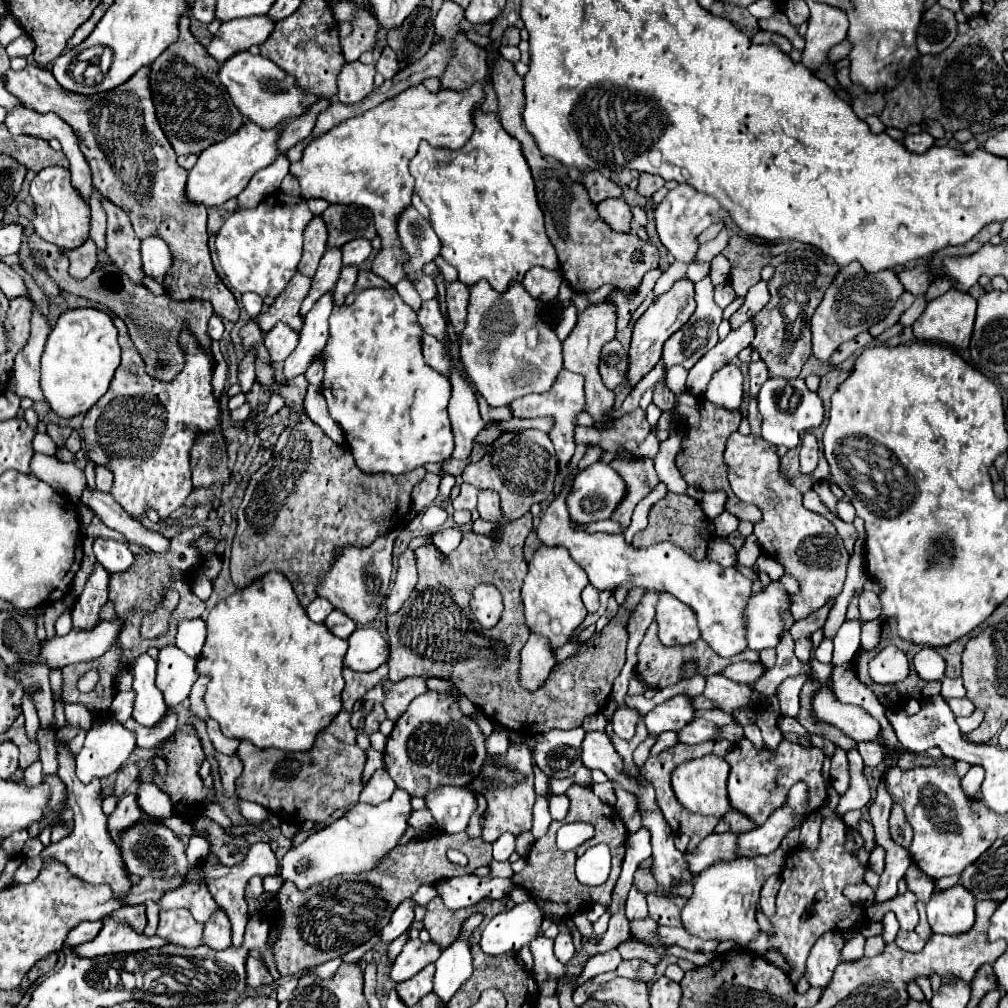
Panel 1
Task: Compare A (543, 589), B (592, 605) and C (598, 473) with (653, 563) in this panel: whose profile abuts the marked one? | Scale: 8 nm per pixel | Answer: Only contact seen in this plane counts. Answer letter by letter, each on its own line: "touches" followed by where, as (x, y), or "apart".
A: touches (571, 558)
B: touches (595, 587)
C: touches (568, 510)

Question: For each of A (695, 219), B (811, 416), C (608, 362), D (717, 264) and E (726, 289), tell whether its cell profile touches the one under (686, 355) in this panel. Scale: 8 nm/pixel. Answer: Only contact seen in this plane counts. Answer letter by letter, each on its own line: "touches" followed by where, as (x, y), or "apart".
A: touches (702, 278)
B: apart
C: apart
D: touches (710, 278)
E: touches (714, 300)

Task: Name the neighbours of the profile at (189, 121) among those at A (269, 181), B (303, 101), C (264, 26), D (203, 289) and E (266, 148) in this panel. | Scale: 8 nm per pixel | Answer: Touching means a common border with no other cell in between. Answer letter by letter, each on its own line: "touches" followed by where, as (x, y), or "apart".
A: apart
B: touches (228, 93)
C: touches (211, 55)
D: touches (157, 115)
E: touches (223, 139)

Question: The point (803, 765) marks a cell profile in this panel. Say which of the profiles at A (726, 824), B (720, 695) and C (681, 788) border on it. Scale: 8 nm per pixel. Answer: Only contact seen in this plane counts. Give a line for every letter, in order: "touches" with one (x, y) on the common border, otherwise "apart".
A: touches (746, 814)
B: apart
C: touches (727, 782)

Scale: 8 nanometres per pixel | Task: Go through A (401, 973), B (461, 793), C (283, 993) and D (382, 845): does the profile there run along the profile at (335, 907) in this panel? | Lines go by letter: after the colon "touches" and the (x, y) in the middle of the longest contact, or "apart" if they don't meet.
A: apart
B: touches (451, 833)
C: touches (290, 977)
D: touches (341, 874)

